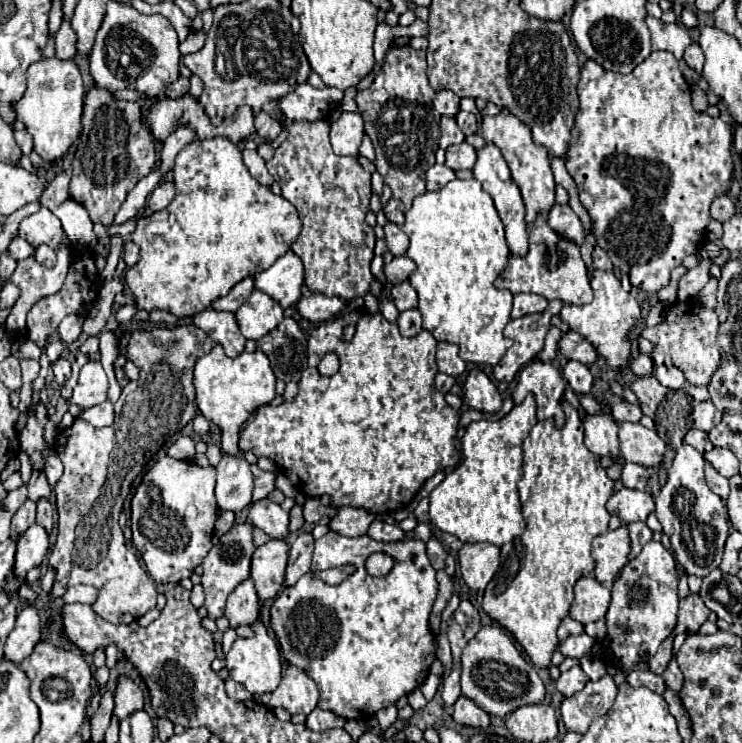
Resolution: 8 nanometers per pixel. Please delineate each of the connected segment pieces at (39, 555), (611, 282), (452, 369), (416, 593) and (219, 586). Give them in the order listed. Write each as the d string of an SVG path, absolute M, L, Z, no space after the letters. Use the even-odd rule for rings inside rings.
M32 525L26 529L26 533L18 539L18 551L16 551L16 565L14 565L14 573L16 573L16 579L12 581L14 587L18 587L26 573L32 569L32 567L38 567L42 563L42 559L46 557L48 553L48 547L50 547L50 541L48 541L48 531L42 527L42 525Z
M594 269L590 283L594 285L594 301L590 305L564 305L560 311L560 319L568 323L570 329L584 335L594 345L594 349L602 357L606 357L610 367L620 369L630 355L628 333L640 317L640 305L636 299L630 297L628 291L622 289L618 277L610 271Z
M440 341L436 345L436 363L438 371L446 375L460 375L466 369L466 363L458 355L458 345L446 341Z
M328 531L314 543L310 573L306 573L296 585L284 587L280 595L272 601L272 629L288 663L306 671L318 683L318 707L328 709L344 719L368 721L370 715L374 715L378 709L396 705L402 695L412 693L424 683L436 655L436 641L428 627L428 617L436 593L436 571L426 557L426 545L422 541L406 539L398 543L378 543L368 535L350 539ZM372 553L388 553L394 559L394 567L388 575L372 577L366 571L364 563ZM346 563L356 565L356 573L344 579L340 585L328 585L314 575L316 571L326 571Z
M246 521L242 525L234 525L228 533L224 533L220 537L220 541L210 549L210 553L206 555L204 563L202 563L202 587L206 593L206 601L204 607L208 609L208 617L210 619L218 619L224 615L224 605L226 605L226 597L234 591L234 587L244 581L250 575L250 559L254 553L254 543L252 543L252 531L254 527Z

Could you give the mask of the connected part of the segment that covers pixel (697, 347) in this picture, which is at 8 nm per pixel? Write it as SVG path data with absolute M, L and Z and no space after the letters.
M678 301L668 305L664 321L646 327L642 337L648 339L656 349L652 359L670 359L692 385L708 385L714 369L720 365L720 347L718 347L718 313L714 309L702 307L698 301Z

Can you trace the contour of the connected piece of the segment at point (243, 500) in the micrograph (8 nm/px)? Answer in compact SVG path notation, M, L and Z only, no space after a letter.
M224 455L216 465L216 499L220 509L242 511L252 501L254 477L242 455Z

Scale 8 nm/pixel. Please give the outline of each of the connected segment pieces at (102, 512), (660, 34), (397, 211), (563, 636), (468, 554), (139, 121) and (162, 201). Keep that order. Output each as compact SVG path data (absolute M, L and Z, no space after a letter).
M196 325L128 333L126 355L140 367L142 377L122 389L118 403L114 403L114 425L96 429L88 421L76 417L72 427L58 435L66 437L66 443L56 441L56 453L64 463L64 473L54 487L60 519L58 539L48 557L50 567L56 571L50 593L52 599L62 597L74 583L98 585L98 599L92 608L115 625L138 621L156 607L154 579L140 565L138 557L128 553L118 515L144 463L172 437L172 433L194 419L192 369L196 359L206 355L212 347L212 339Z
M646 17L646 25L652 33L652 49L654 51L670 51L678 61L682 59L686 47L692 43L688 29L680 23L662 23L656 17Z
M390 199L388 205L384 207L384 213L386 213L388 221L392 221L396 225L402 225L404 223L404 205L402 205L402 201Z
M564 617L562 623L560 623L560 627L558 627L558 639L560 639L560 643L564 643L570 635L580 635L582 631L584 631L582 623L574 621L572 617Z
M466 543L458 553L460 573L472 591L484 591L500 565L500 549L490 543Z
M92 87L84 101L82 135L72 159L72 199L88 209L94 223L98 221L108 227L128 191L154 169L156 149L152 131L144 123L144 107L140 103L118 101L108 89Z
M160 181L152 195L148 197L148 209L150 211L162 211L166 209L174 199L174 185L170 181Z

